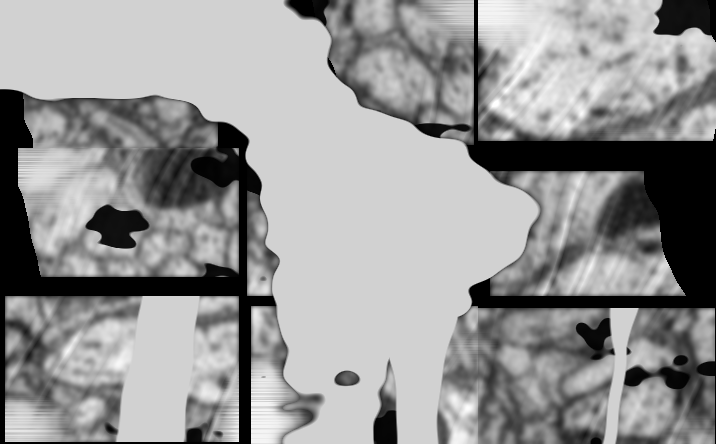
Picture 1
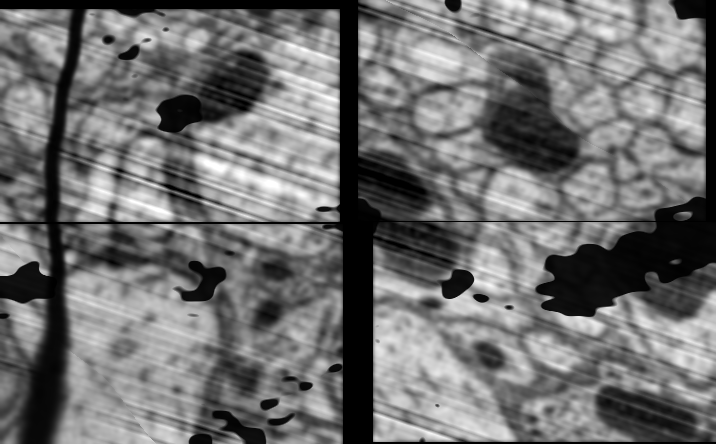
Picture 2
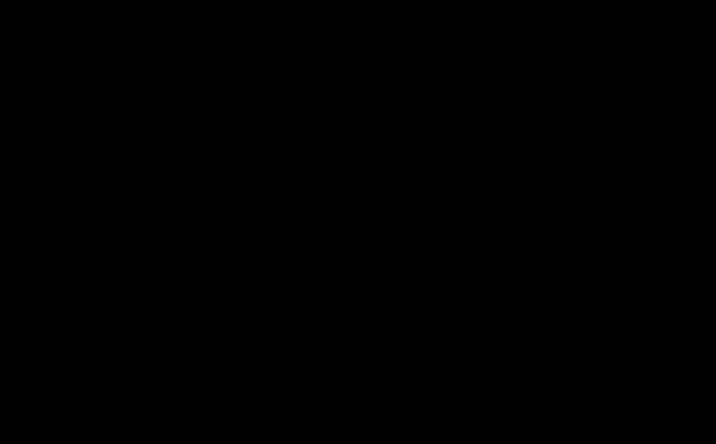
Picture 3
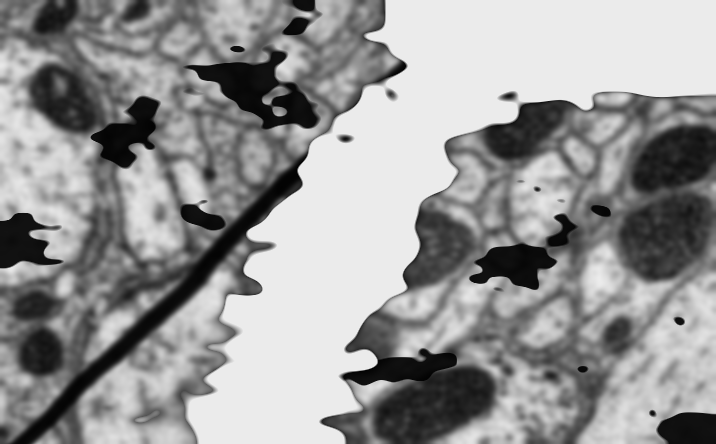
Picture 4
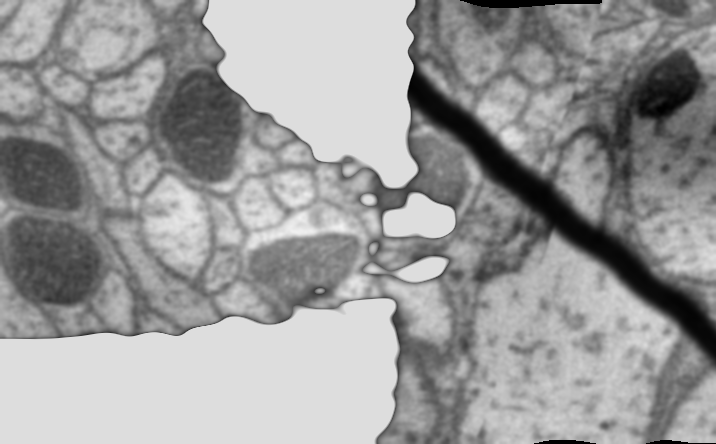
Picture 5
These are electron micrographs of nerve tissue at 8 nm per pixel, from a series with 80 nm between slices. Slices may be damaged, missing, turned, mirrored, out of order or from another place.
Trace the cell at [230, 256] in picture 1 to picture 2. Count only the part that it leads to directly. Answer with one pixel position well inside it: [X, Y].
[612, 134]

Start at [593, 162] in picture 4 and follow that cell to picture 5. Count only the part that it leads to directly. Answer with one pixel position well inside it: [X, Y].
[138, 174]

